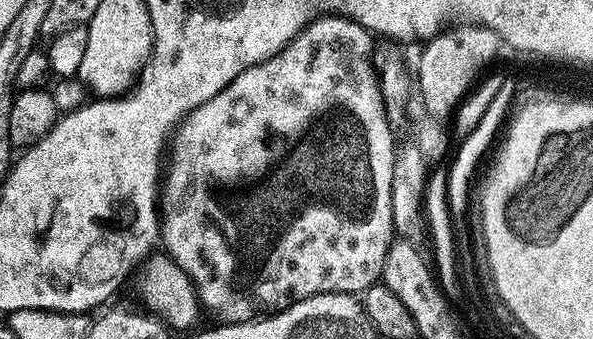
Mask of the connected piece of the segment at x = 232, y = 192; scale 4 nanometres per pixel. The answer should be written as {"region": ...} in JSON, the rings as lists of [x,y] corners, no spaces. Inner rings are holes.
{"region":[[[317,16],[299,36],[286,44],[286,48],[282,48],[282,52],[246,68],[246,72],[226,84],[222,92],[192,110],[175,127],[170,142],[172,167],[169,170],[167,167],[166,181],[162,186],[162,246],[168,257],[192,277],[201,303],[207,309],[209,306],[214,313],[221,314],[225,323],[250,322],[261,316],[277,314],[279,310],[315,294],[360,296],[381,281],[386,252],[394,241],[390,184],[397,151],[392,150],[394,131],[384,111],[384,98],[380,94],[378,75],[374,69],[372,39],[373,35],[367,27],[358,25],[347,16]]]}

